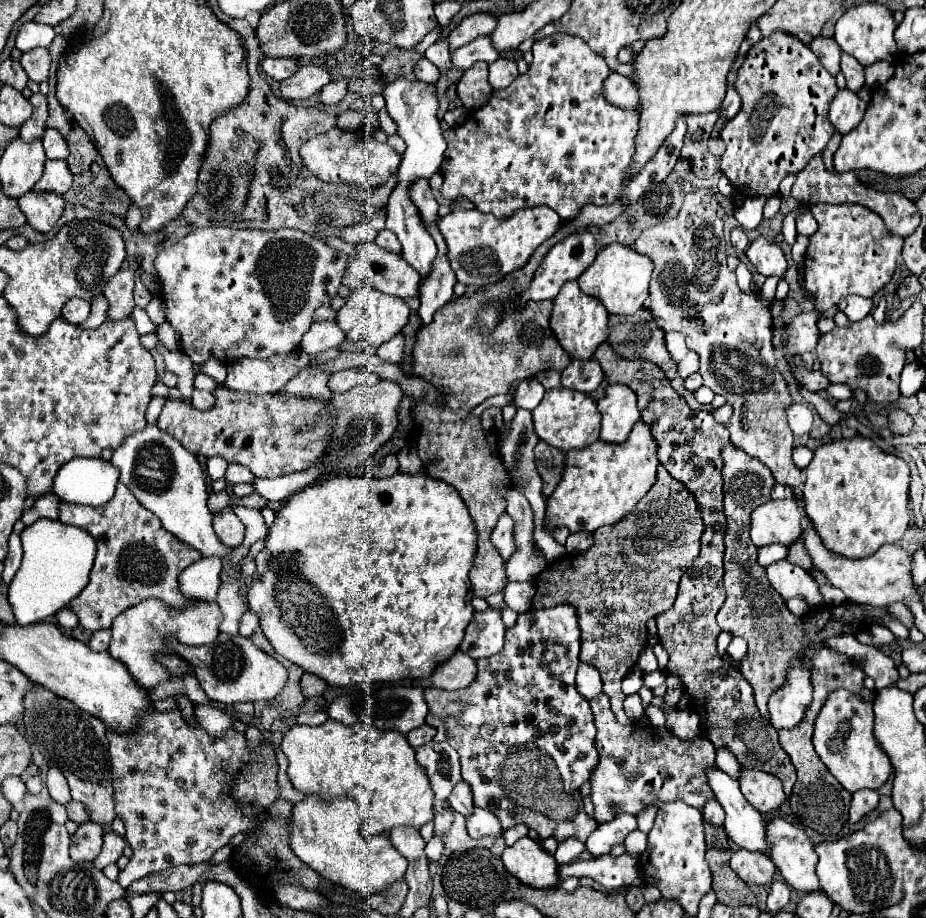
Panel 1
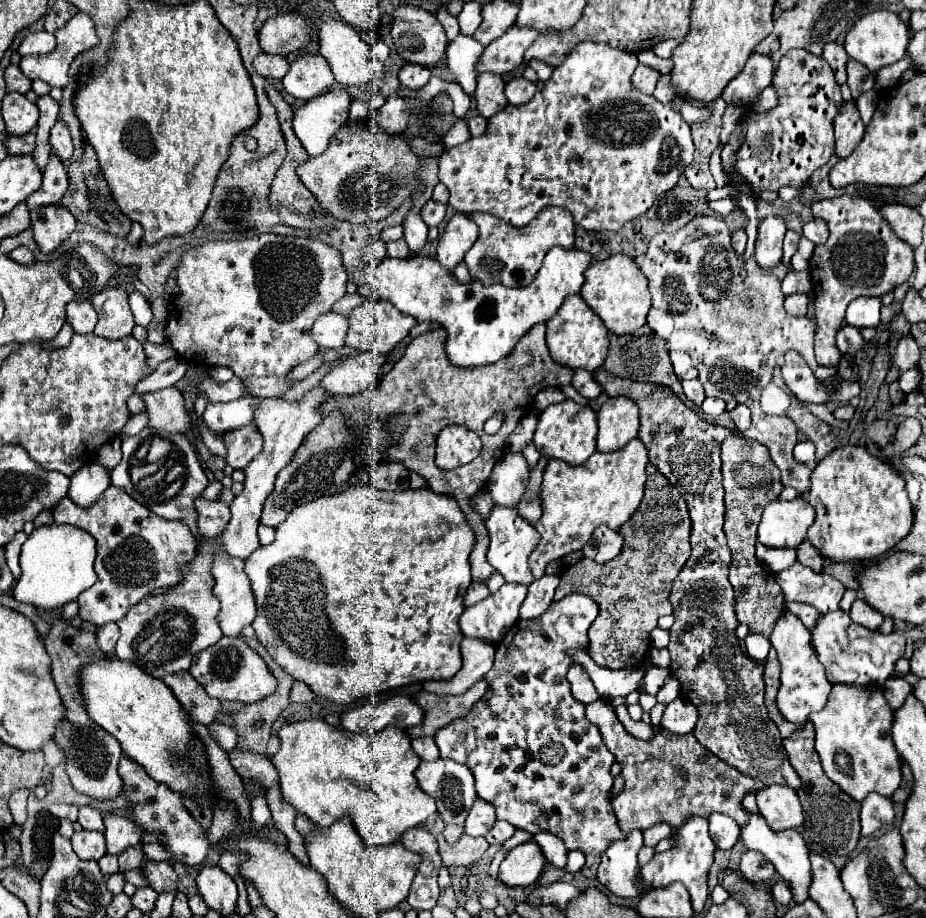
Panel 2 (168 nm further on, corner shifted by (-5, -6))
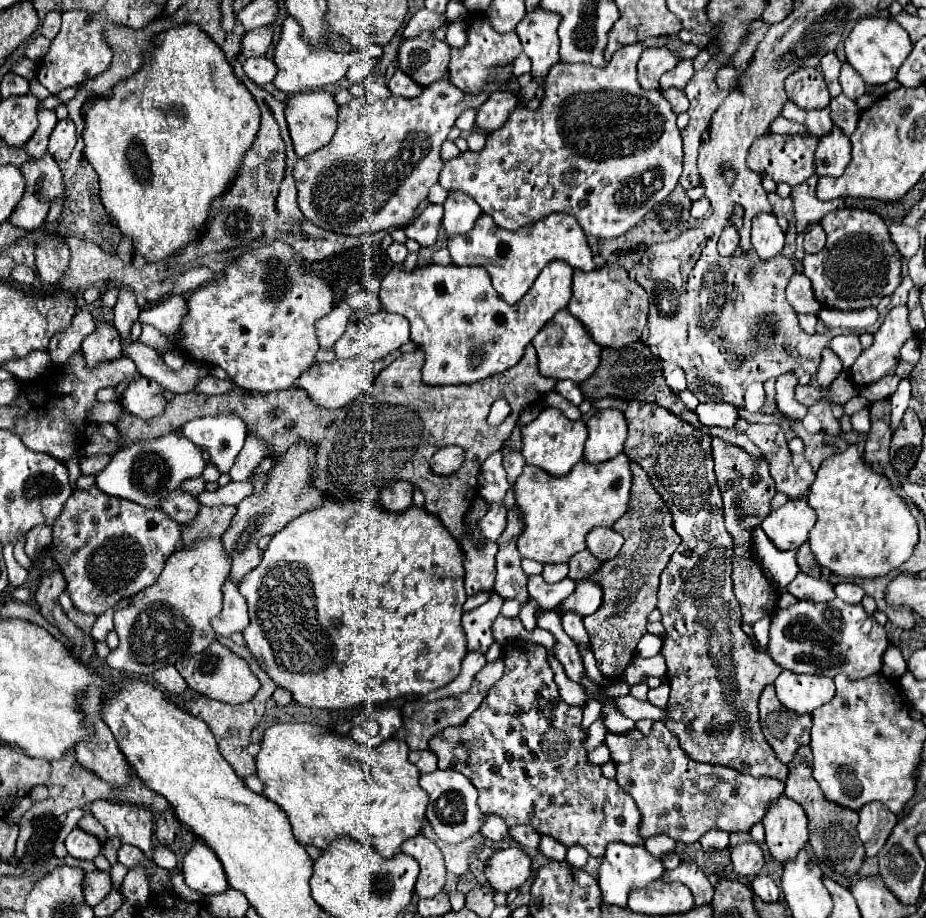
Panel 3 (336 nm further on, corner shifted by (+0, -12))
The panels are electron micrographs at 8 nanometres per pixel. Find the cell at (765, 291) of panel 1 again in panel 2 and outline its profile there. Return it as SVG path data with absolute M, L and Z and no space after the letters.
M787 230L783 243L783 263L787 268L787 272L792 269L790 260L795 254L800 236L793 230Z

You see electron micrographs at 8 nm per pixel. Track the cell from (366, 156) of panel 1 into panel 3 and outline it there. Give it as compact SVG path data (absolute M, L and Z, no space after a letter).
M505 64L503 68L493 66L489 70L489 82L479 94L469 94L453 86L445 76L443 80L429 84L417 98L353 98L349 106L341 106L339 110L339 124L333 140L325 148L295 162L293 178L299 192L301 212L319 228L351 236L371 234L407 224L415 208L427 198L429 188L437 184L443 164L439 150L457 116L463 112L463 108L479 108L495 90L507 84L511 72L513 64Z

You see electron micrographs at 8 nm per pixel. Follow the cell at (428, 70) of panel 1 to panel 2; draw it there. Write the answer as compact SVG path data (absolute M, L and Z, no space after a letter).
M404 64L398 72L398 80L408 86L408 88L422 88L428 84L432 72L426 66L418 66L418 64Z

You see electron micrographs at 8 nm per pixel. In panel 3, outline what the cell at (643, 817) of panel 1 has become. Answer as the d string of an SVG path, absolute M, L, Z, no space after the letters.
M657 834L657 836L651 836L651 838L647 838L645 840L645 848L647 848L647 852L649 854L653 854L653 856L661 856L661 854L665 854L665 852L671 852L671 850L675 850L675 840L673 838L669 838L667 834Z

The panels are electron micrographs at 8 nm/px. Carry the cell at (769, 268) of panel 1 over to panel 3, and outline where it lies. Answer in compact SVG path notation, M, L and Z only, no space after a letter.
M759 214L753 220L753 230L751 230L751 244L757 256L767 262L781 254L785 242L785 234L777 224L777 218L773 214Z

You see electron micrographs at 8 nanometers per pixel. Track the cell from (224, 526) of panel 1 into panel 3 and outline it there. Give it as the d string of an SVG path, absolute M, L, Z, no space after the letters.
M173 492L173 496L169 496L169 500L165 500L165 514L169 518L173 518L177 524L191 524L197 514L199 514L199 500L187 492Z

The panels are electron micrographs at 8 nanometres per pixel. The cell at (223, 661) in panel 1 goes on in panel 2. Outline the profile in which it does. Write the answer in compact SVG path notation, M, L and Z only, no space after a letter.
M224 636L214 646L202 650L194 658L188 672L206 688L206 692L212 698L218 698L218 700L250 704L250 702L258 702L258 700L270 696L276 690L276 680L272 678L266 662L242 638Z

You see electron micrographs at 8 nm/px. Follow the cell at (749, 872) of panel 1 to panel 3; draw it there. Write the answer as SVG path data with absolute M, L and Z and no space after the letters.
M755 842L737 844L735 848L731 848L731 864L733 864L733 872L739 878L753 880L765 864L763 850Z

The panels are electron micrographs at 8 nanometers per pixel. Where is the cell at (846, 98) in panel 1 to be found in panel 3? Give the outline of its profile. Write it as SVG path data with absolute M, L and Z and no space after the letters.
M833 128L825 136L815 152L819 176L841 176L851 162L851 140L841 128Z

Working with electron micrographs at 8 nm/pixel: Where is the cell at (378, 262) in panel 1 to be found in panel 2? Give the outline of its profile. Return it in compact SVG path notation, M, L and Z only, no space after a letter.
M552 248L528 288L506 288L500 284L486 286L476 278L462 284L454 274L442 270L442 264L436 258L384 258L378 266L366 270L364 280L376 298L392 302L404 314L414 316L416 322L442 326L448 332L444 348L450 364L458 368L474 368L510 356L518 340L534 324L550 320L566 296L580 292L588 264L590 254L582 250Z

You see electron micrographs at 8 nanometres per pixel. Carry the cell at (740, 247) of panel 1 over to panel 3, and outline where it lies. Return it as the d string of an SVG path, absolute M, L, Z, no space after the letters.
M727 226L719 238L719 254L733 256L737 246L739 246L739 232L733 226Z

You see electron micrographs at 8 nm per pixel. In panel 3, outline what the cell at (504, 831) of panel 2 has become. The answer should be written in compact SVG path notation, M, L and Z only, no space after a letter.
M513 826L509 828L509 836L523 848L537 848L539 844L539 834L529 826Z

